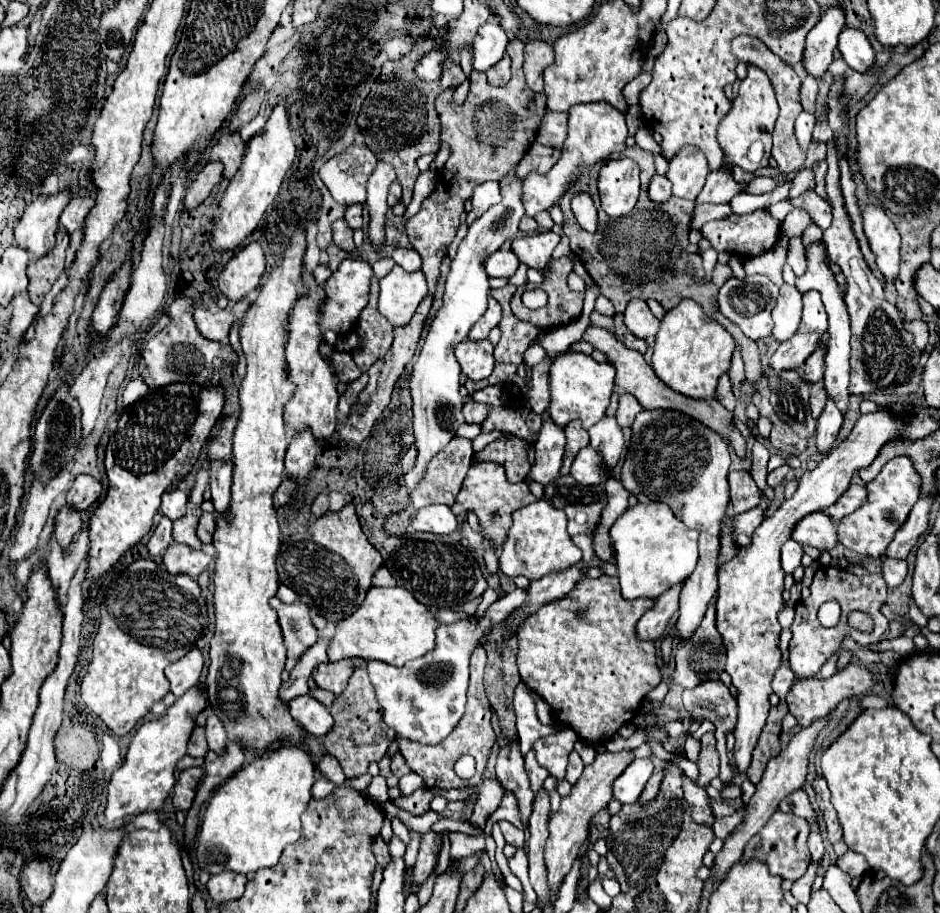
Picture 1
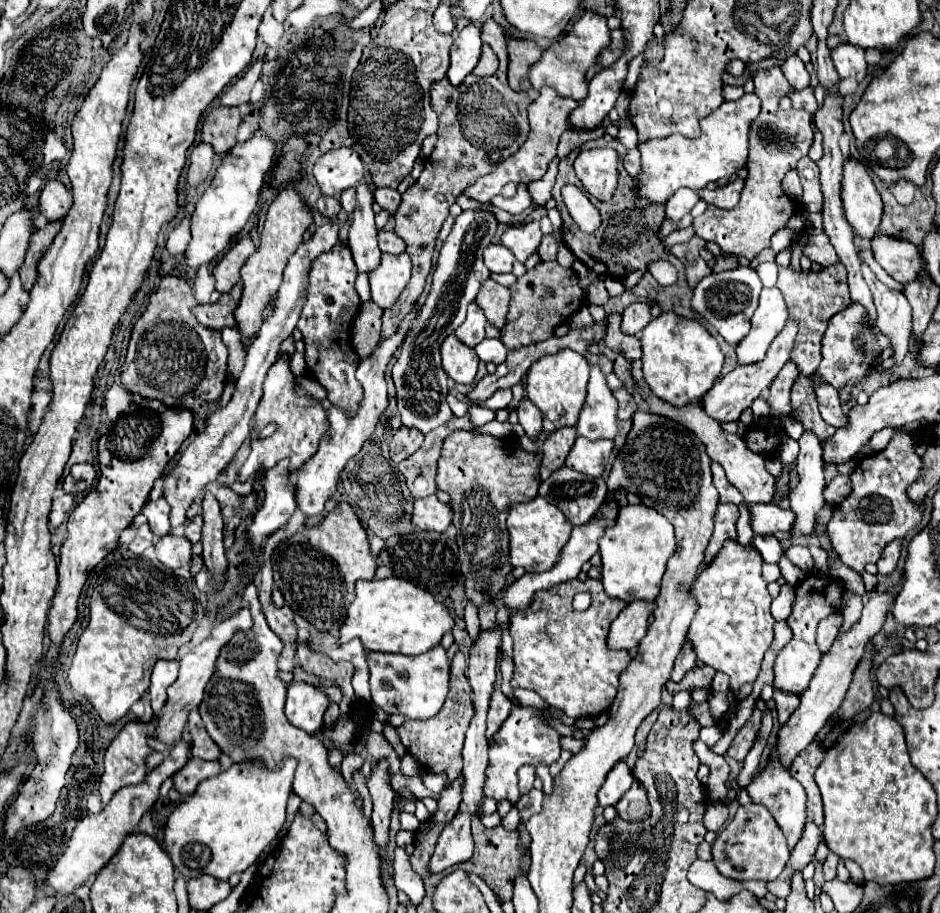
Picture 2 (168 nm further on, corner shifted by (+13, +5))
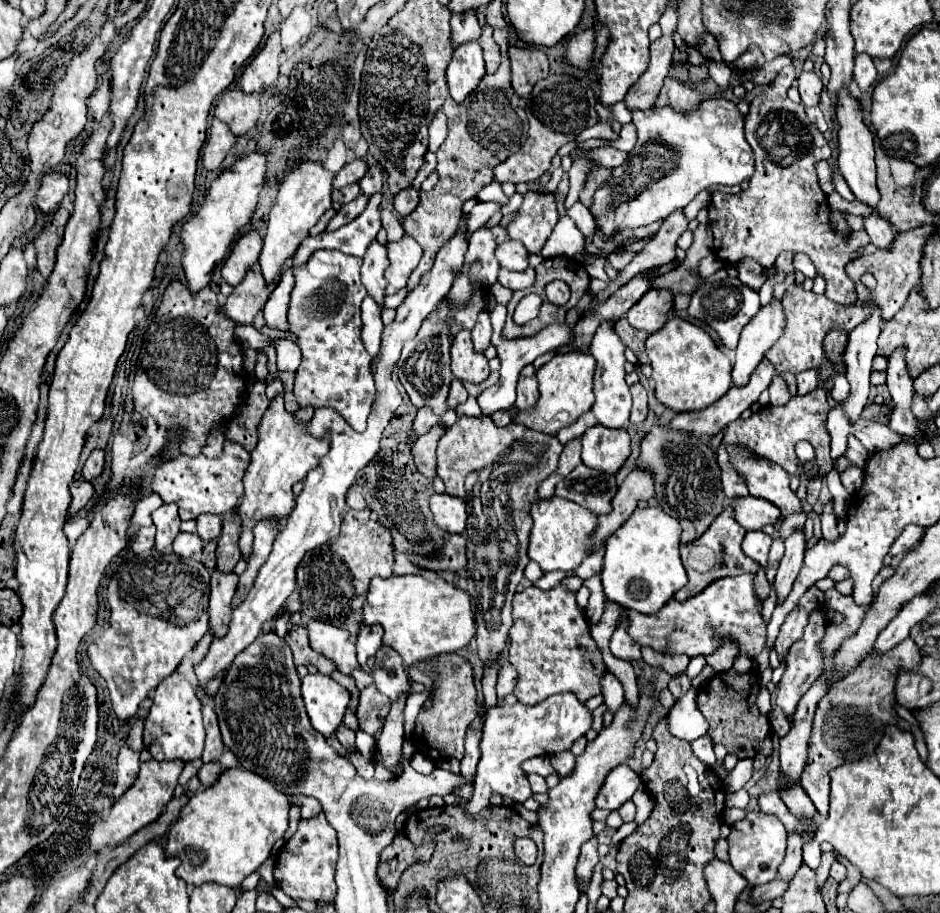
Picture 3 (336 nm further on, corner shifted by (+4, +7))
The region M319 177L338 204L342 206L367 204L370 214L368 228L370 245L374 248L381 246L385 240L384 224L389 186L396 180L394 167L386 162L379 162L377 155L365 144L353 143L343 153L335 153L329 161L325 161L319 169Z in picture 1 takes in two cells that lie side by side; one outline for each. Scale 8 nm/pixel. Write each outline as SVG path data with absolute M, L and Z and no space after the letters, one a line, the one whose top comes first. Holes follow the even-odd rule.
M353 143L343 153L335 153L325 161L319 169L319 177L338 204L363 205L368 179L377 163L378 157L369 147Z
M386 162L377 163L367 183L365 204L370 214L368 236L370 245L377 248L385 240L384 224L387 211L387 195L389 186L396 180L395 169Z

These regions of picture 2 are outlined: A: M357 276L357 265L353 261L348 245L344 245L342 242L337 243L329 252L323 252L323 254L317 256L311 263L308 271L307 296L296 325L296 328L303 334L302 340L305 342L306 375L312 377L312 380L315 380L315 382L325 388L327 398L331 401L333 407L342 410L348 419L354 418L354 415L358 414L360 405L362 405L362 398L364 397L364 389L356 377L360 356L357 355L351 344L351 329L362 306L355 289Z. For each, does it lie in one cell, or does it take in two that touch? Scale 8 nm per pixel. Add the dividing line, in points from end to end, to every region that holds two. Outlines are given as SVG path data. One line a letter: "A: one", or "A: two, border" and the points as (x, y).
A: one

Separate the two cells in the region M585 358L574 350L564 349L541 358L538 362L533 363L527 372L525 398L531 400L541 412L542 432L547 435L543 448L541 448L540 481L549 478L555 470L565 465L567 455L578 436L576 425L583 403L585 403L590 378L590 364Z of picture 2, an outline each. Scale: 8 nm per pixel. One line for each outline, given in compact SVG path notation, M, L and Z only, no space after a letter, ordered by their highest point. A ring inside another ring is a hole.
M564 349L555 354L548 354L529 368L525 398L531 400L541 412L542 432L546 435L558 428L576 427L590 378L590 364L585 358L574 350Z
M576 427L558 428L555 432L547 435L543 442L540 481L549 478L555 470L565 465L567 455L573 447L578 434Z

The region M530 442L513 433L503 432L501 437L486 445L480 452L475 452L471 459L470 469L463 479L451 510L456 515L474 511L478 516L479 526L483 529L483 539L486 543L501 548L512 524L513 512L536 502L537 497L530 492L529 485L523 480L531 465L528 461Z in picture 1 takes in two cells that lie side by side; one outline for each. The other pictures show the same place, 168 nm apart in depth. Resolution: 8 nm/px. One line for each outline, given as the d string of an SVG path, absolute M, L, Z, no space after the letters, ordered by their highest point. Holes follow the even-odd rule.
M503 432L501 437L486 445L480 452L475 452L471 464L486 460L502 464L508 483L523 482L531 465L528 461L530 442L513 433Z
M479 461L467 471L451 510L454 516L466 514L468 510L474 511L478 516L479 526L483 529L483 539L499 549L511 527L513 512L537 500L528 486L525 482L508 483L502 464Z

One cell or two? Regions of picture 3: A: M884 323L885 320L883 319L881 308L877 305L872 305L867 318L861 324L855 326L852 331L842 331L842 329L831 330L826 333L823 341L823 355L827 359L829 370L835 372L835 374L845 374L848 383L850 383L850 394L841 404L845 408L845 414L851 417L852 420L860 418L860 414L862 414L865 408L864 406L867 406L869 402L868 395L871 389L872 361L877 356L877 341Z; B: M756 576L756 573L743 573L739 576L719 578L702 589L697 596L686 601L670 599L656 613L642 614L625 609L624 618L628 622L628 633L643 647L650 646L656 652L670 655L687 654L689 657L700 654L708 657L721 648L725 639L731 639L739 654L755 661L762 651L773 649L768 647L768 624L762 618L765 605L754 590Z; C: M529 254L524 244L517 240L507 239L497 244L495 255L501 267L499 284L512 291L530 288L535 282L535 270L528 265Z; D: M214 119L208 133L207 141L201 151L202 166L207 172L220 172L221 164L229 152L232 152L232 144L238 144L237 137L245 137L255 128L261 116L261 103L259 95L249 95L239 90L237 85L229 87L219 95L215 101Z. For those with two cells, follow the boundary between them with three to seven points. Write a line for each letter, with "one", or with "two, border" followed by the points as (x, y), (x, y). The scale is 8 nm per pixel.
A: two, border (849, 331), (842, 359), (844, 361), (845, 373)
B: one
C: two, border (529, 267), (520, 271), (510, 270), (505, 267), (501, 268)
D: two, border (214, 119), (219, 119), (236, 137)

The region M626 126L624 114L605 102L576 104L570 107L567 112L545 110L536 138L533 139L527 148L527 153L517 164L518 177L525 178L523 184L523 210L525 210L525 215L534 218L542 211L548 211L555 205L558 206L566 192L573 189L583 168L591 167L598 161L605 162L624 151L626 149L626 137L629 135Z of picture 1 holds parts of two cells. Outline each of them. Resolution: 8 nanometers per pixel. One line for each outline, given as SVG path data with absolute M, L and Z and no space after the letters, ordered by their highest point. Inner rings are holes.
M595 102L576 104L567 111L567 134L560 157L546 174L533 172L525 177L523 184L523 210L534 218L542 211L558 206L566 192L573 189L583 168L591 167L598 161L607 161L626 149L626 128L624 114L609 103Z
M545 110L541 126L527 153L517 164L519 178L537 172L546 174L560 157L567 134L567 112Z

